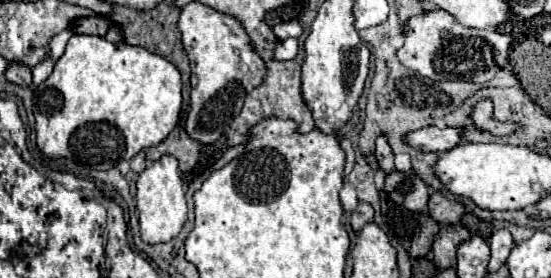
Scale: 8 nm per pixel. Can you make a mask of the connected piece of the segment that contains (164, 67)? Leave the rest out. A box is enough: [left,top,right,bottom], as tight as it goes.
[35,34,181,170]

